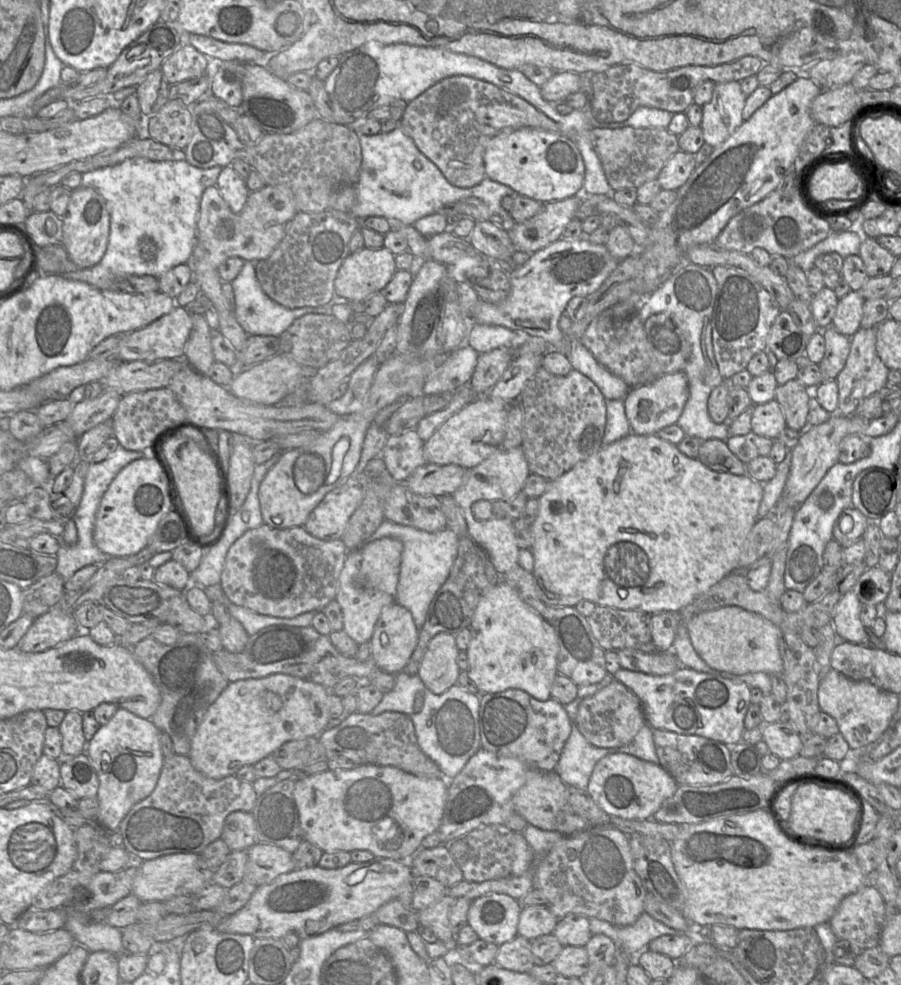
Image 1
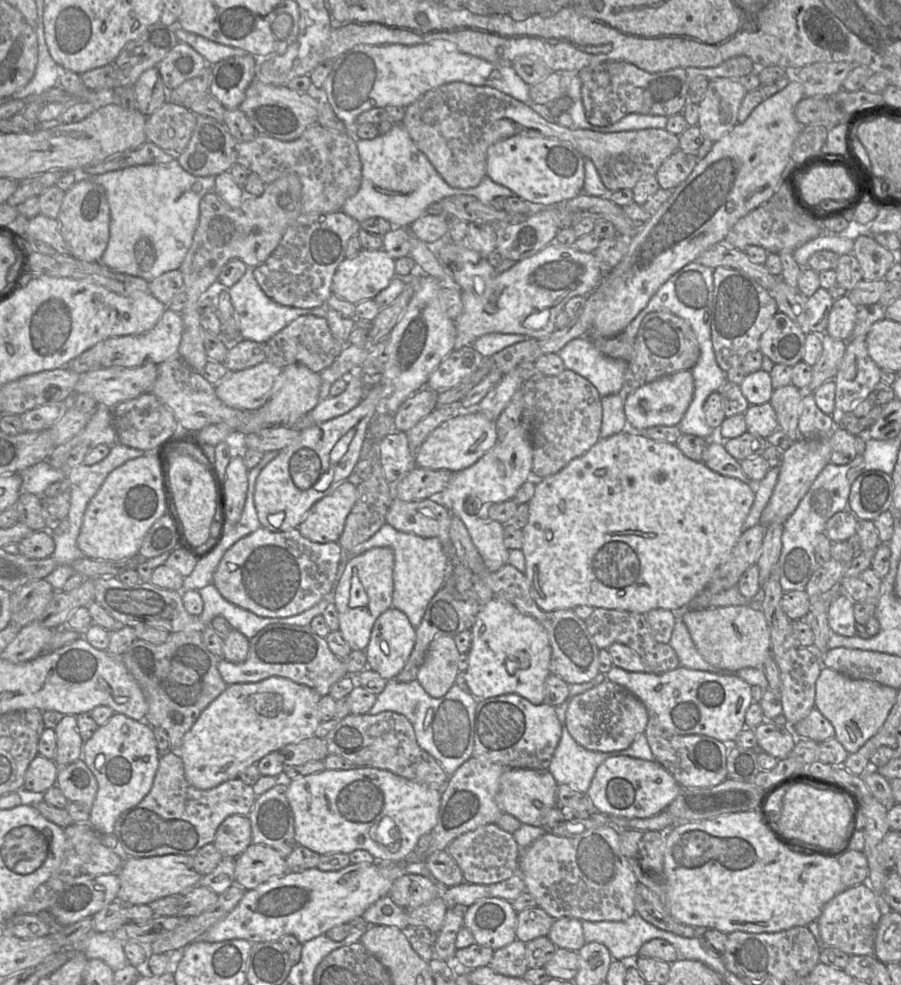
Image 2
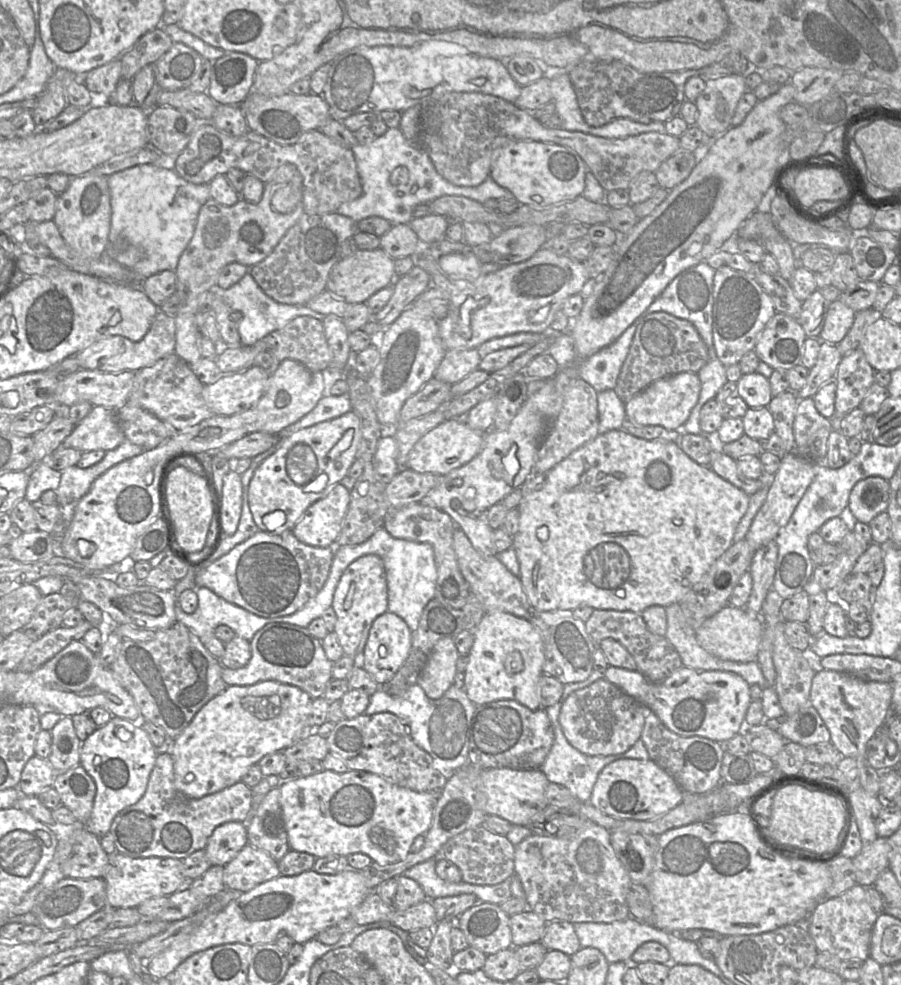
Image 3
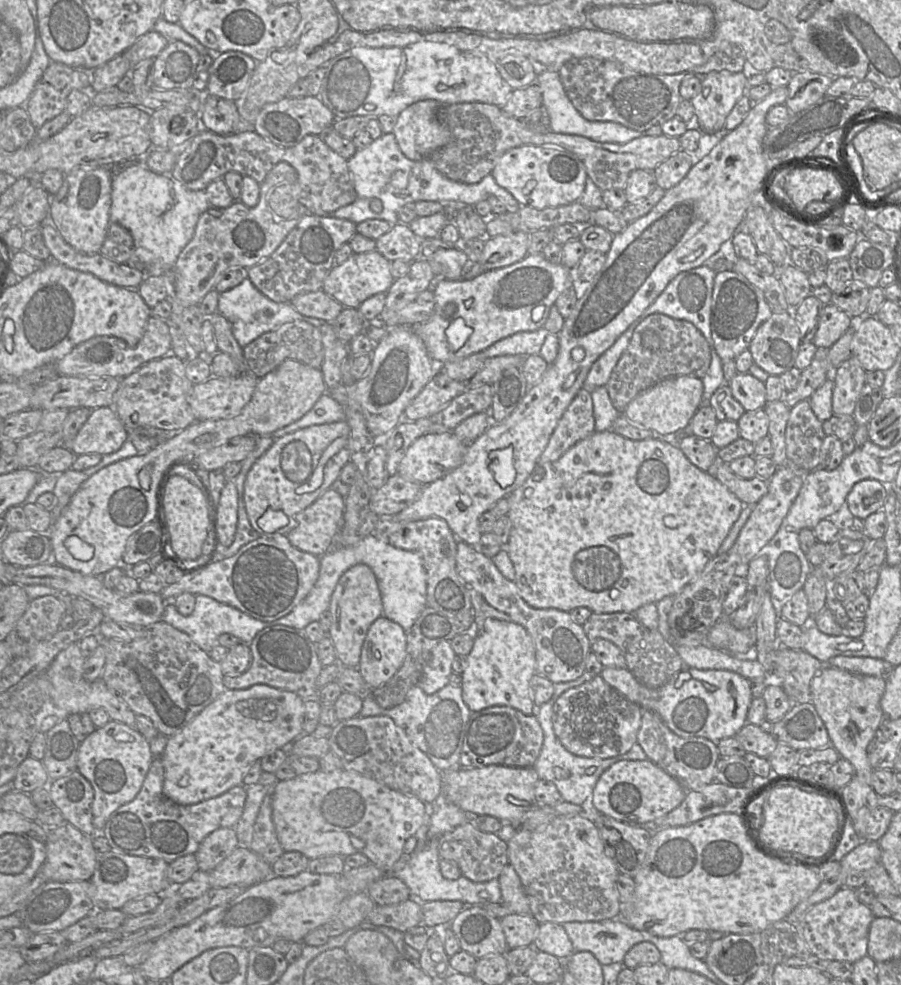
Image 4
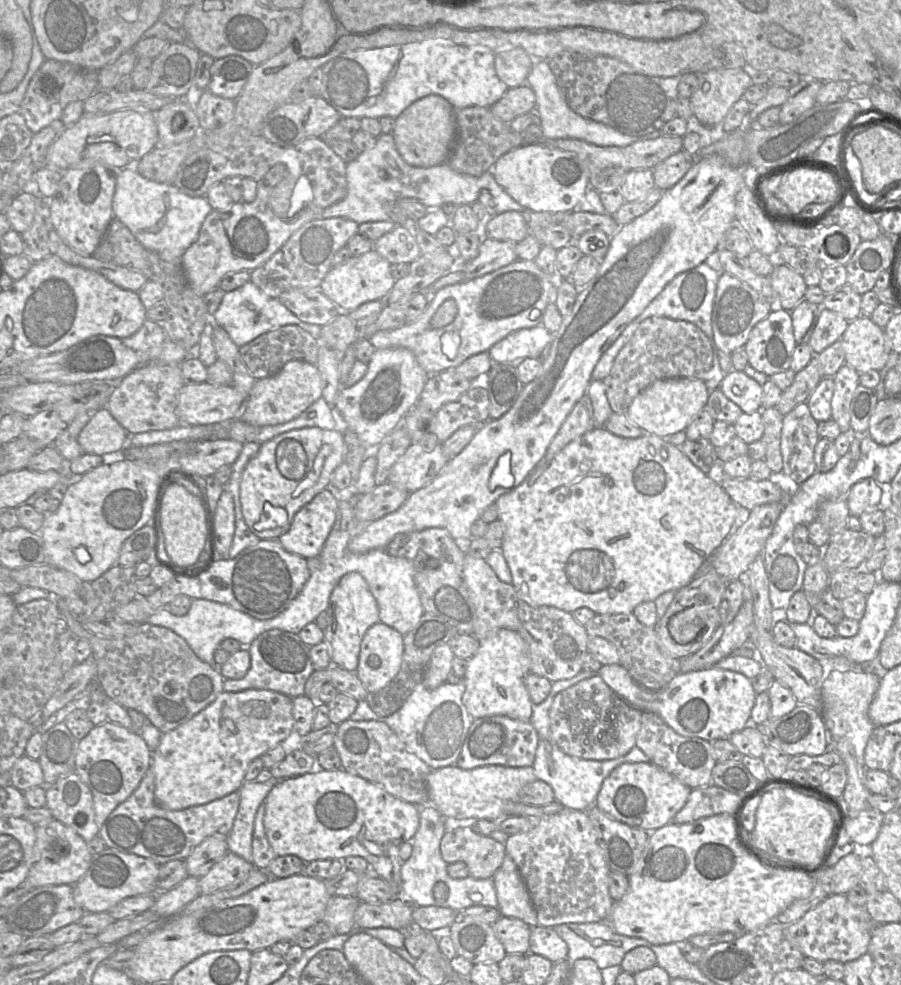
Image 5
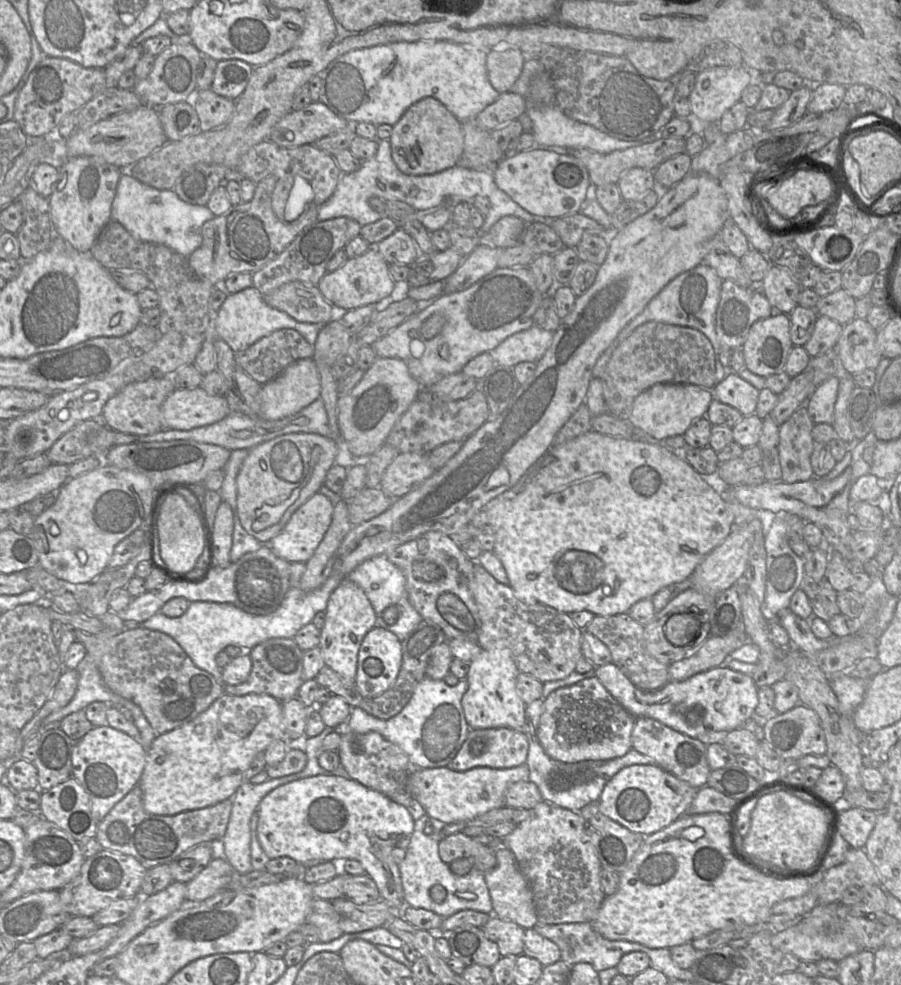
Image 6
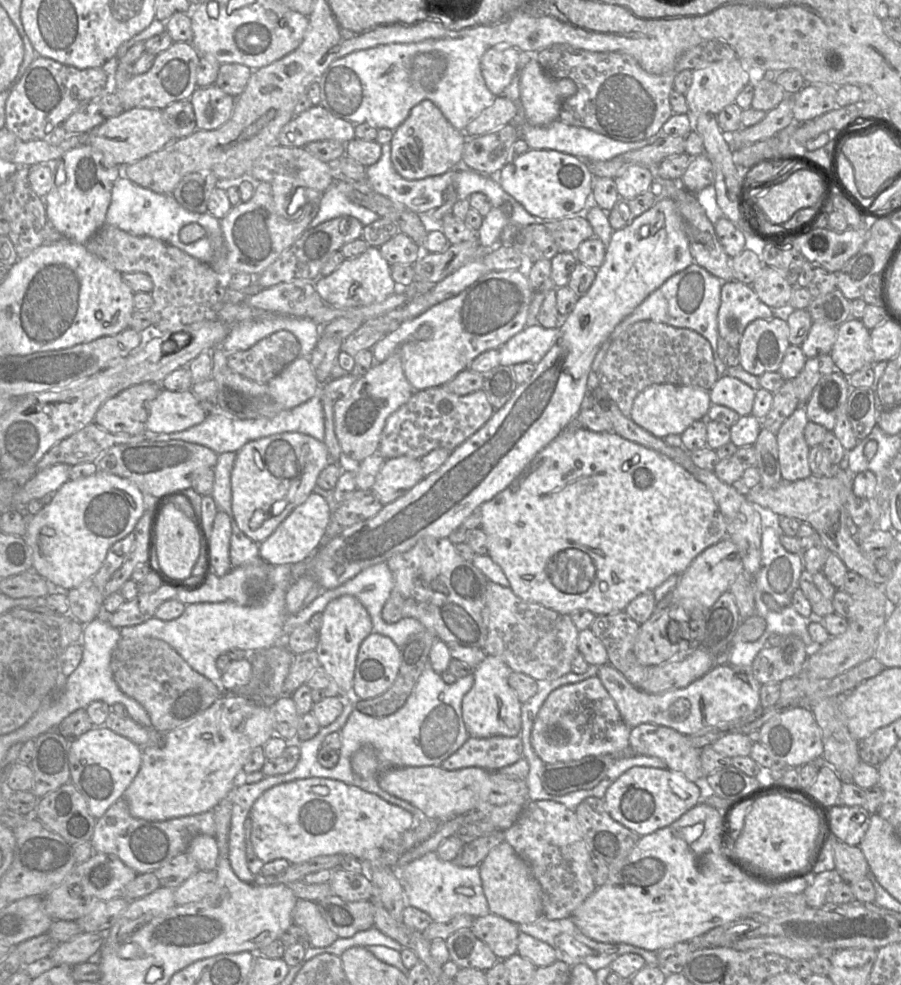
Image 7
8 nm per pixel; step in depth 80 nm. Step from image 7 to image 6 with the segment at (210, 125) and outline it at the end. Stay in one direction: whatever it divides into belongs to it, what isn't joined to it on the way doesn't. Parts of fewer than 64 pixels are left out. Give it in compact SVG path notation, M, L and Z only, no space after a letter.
M212 89L198 90L194 108L200 120L200 130L210 131L226 124L235 110L235 100L216 94Z

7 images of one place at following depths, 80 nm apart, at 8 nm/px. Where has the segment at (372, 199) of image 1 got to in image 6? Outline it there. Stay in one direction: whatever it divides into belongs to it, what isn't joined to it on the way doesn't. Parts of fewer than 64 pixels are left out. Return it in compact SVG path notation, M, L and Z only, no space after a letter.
M389 139L378 140L377 153L370 159L362 161L361 168L358 171L342 174L333 195L319 207L317 221L348 217L357 221L361 227L379 221L383 216L371 208L369 199L372 197L380 197L389 201L402 201L412 206L418 213L426 213L429 210L437 209L445 197L458 197L459 201L471 202L478 195L487 196L491 205L484 223L479 229L482 241L484 241L484 236L489 232L492 225L504 216L516 216L526 222L527 225L534 222L545 223L542 221L545 218L531 214L499 189L494 181L493 173L490 171L477 171L458 164L430 175L404 174L393 161Z

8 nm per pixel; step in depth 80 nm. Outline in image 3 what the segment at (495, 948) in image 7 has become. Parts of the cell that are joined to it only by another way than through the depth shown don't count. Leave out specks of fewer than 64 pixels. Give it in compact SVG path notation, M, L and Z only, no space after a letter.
M530 909L512 915L510 917L512 946L520 947L540 941L547 924Z

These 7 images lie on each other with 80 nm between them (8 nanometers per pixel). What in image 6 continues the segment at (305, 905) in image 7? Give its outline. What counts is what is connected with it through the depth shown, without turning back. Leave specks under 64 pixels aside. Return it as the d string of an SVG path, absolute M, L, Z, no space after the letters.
M315 898L306 922L317 927L320 942L330 942L344 934L337 923L337 915L329 900Z

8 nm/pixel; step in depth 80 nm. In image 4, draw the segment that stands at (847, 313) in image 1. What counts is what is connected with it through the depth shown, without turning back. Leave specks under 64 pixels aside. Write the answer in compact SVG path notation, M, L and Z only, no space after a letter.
M828 303L822 309L817 331L812 343L817 348L830 348L848 329L854 325L854 320L837 306Z

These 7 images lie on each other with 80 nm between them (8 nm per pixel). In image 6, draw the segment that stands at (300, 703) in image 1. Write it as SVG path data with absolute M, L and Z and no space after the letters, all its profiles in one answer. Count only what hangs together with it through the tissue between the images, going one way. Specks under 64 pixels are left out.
M223 693L204 712L190 722L175 728L169 732L158 735L147 749L147 759L138 786L143 792L143 807L147 813L155 815L172 816L181 812L201 809L216 805L226 799L231 799L239 786L244 782L244 772L248 769L253 758L260 752L264 752L273 742L285 738L283 724L282 702L267 694L246 694L242 696Z

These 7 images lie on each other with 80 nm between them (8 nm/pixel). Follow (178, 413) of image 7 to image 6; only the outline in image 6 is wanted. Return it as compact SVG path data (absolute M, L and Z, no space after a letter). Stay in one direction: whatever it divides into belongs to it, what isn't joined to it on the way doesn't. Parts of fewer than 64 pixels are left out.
M201 387L175 389L161 406L164 429L190 430L215 423L231 413L223 395L209 395Z

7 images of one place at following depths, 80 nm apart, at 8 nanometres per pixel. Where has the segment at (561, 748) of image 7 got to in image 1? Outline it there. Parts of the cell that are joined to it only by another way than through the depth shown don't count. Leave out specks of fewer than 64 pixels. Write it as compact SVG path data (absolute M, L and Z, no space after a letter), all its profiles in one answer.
M617 680L584 698L579 704L576 717L580 733L590 744L599 748L618 748L629 744L645 724L641 700Z

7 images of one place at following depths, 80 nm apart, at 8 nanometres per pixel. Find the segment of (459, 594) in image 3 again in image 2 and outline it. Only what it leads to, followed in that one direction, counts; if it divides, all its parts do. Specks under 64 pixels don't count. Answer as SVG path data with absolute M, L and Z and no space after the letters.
M394 498L386 514L386 523L400 532L423 538L438 538L451 557L452 516L437 498L420 501L403 501Z

